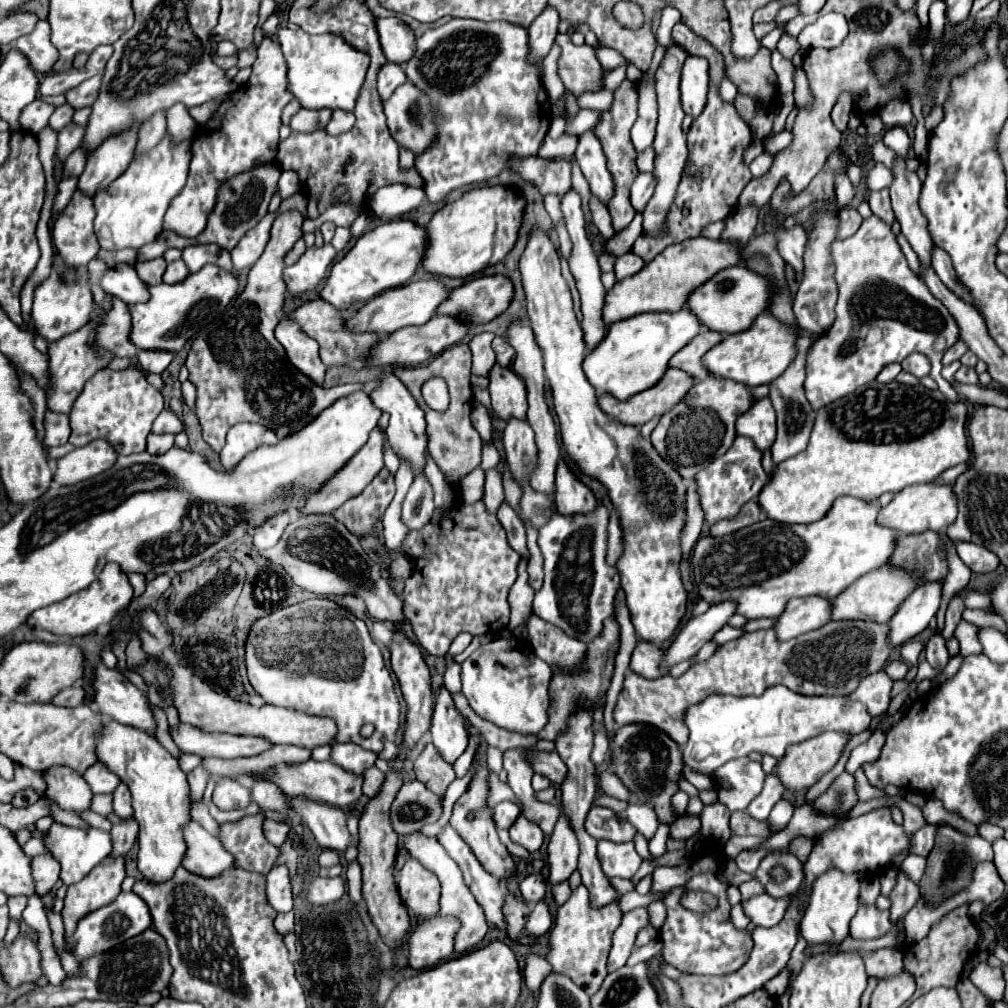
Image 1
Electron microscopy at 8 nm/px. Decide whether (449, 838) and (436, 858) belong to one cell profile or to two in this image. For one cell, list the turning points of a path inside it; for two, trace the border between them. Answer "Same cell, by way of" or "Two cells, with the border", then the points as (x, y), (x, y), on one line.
Two cells, with the border (436, 838), (443, 845), (449, 857), (454, 859), (455, 863), (459, 866), (465, 885), (469, 887), (473, 897), (483, 908), (487, 920)

